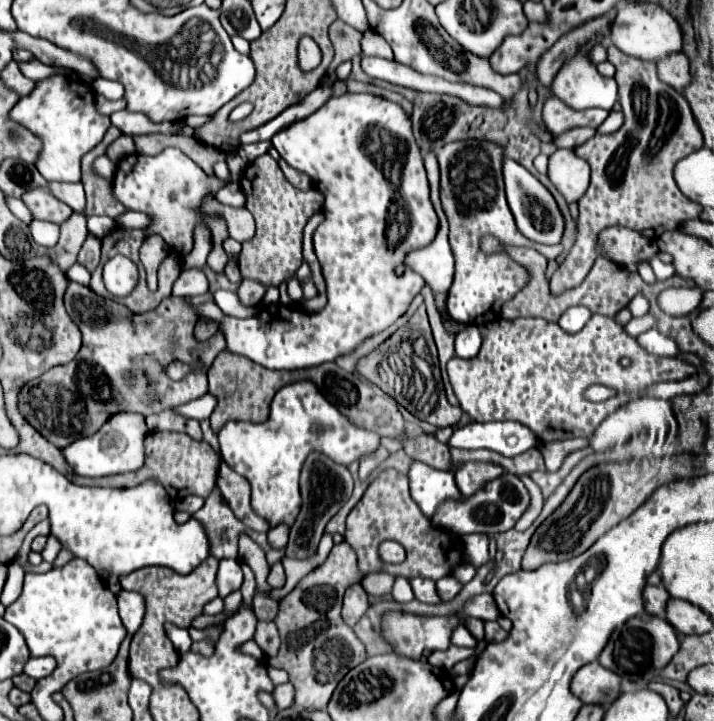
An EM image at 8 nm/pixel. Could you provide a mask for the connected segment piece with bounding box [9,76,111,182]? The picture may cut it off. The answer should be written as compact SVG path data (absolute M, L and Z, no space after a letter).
M53 76L37 82L35 90L29 96L21 97L9 117L43 138L43 154L39 156L37 170L49 182L79 182L81 158L111 126L109 118L95 110L95 90L91 84L75 76Z

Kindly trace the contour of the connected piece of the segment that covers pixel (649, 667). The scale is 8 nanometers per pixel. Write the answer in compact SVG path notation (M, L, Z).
M641 614L639 618L631 618L627 626L615 630L611 642L607 644L607 650L603 650L603 654L599 656L599 664L613 670L619 676L621 674L627 676L629 680L637 680L637 676L645 674L647 678L653 678L651 674L665 668L677 652L679 652L679 638L675 628L663 618Z

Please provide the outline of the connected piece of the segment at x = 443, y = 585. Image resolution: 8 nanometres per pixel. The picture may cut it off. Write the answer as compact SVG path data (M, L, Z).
M453 576L441 578L441 580L437 582L437 594L441 596L443 602L453 600L453 598L461 592L461 588L463 588L463 584L461 584L457 578L453 578Z

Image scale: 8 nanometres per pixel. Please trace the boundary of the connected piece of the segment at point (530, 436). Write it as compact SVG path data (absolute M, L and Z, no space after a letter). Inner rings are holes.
M471 422L463 428L457 428L447 444L451 448L465 448L465 450L485 448L499 452L501 456L513 458L537 446L539 440L527 426L517 422L489 422L489 424Z

